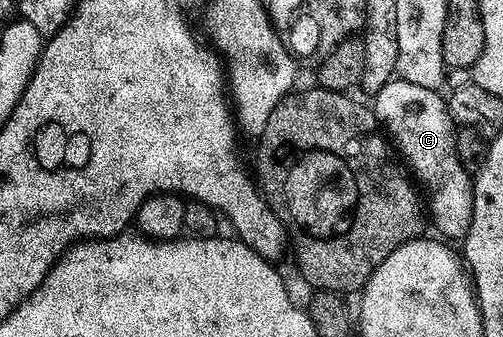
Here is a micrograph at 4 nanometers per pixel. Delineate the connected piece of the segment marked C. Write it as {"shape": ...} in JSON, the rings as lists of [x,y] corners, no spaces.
{"shape":[[[397,76],[379,88],[372,99],[371,109],[395,146],[397,141],[402,156],[417,173],[416,181],[429,189],[427,210],[432,225],[433,222],[437,225],[436,233],[445,240],[461,240],[469,231],[473,215],[473,178],[455,156],[455,123],[447,109],[446,99],[439,95],[437,90],[419,88],[419,84],[411,84]]]}

